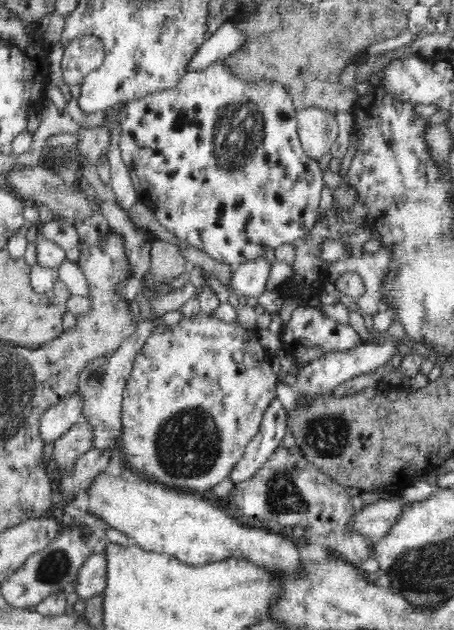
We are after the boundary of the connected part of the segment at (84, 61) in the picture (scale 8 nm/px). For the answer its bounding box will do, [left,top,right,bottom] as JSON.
[62,34,104,86]

